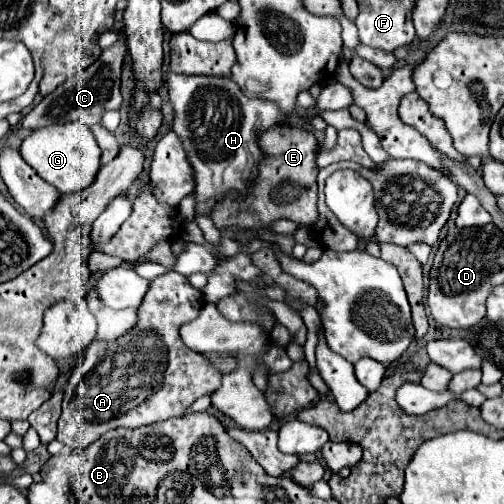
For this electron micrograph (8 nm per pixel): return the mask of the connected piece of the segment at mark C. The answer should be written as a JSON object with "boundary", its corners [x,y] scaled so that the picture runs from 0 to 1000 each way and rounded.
{"boundary":[[[244,56],[236,62],[236,83],[208,101],[188,127],[181,127],[169,143],[161,143],[153,155],[133,159],[133,167],[117,171],[101,190],[89,190],[42,242],[42,254],[54,262],[101,250],[101,246],[133,246],[133,242],[165,242],[173,250],[196,246],[204,222],[212,218],[236,218],[240,210],[240,183],[236,183],[236,151],[244,115],[252,107],[250,75]]]}

